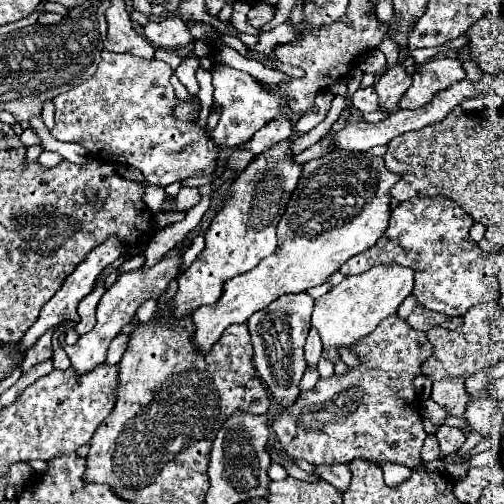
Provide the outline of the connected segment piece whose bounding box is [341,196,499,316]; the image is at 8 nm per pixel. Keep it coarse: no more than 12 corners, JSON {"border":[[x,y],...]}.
{"border":[[445,196],[407,200],[341,266],[415,268],[425,308],[463,316],[499,298],[497,270]]}

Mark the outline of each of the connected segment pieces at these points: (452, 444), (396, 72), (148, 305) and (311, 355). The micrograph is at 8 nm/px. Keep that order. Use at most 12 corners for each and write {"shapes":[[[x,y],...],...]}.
{"shapes":[[[437,428],[441,454],[459,452],[467,440],[459,428]],[[401,64],[389,68],[375,84],[379,110],[399,110],[411,84]],[[155,300],[143,302],[137,316],[141,322],[149,322],[155,310]],[[311,330],[305,344],[309,366],[319,362],[323,352],[317,330]]]}

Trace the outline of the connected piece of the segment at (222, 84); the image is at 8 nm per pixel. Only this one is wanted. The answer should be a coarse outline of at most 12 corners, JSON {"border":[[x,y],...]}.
{"border":[[213,72],[221,148],[247,142],[281,112],[281,96],[253,76]]}

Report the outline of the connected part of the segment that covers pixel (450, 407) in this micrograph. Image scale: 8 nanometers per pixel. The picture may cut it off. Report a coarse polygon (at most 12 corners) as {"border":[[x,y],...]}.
{"border":[[465,380],[433,382],[431,400],[465,418]]}

